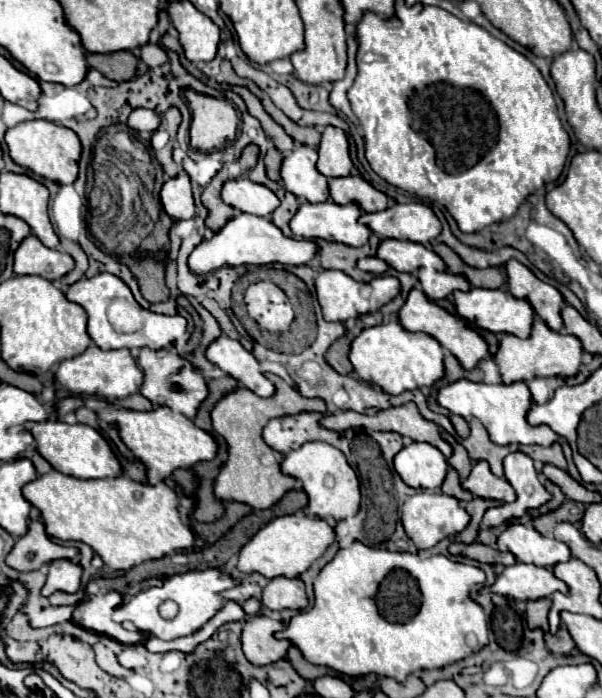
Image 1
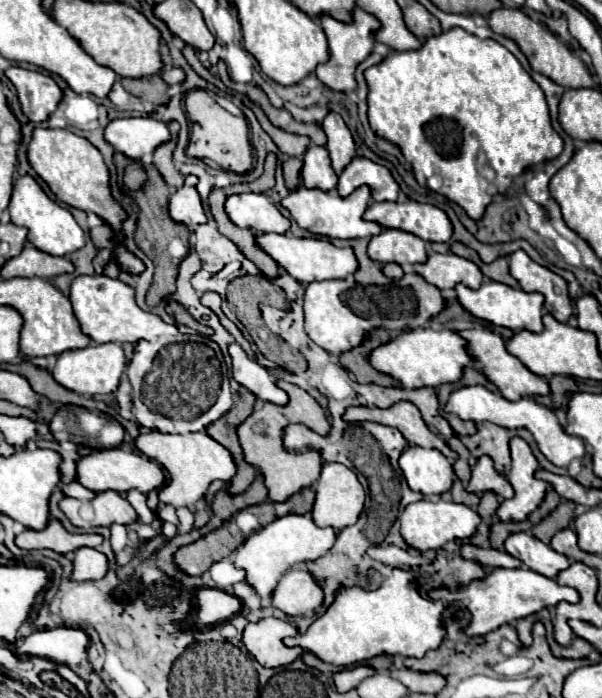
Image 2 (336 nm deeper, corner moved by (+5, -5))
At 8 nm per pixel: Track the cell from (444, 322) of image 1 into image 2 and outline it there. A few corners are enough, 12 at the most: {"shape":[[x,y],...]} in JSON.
{"shape":[[460,331],[508,401],[550,395],[548,379],[508,353],[497,331]]}

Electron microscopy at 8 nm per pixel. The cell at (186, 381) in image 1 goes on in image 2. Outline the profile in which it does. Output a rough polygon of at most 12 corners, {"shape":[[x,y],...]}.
{"shape":[[198,333],[140,341],[134,415],[162,433],[202,431],[232,409]]}

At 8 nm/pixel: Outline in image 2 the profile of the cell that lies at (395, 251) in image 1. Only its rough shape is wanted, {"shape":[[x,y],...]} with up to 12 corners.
{"shape":[[384,229],[370,239],[378,263],[426,261],[426,243],[408,231]]}

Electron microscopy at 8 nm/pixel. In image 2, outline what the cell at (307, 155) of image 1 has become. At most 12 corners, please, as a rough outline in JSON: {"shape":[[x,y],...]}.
{"shape":[[310,145],[304,155],[306,187],[334,191],[338,175],[326,147]]}

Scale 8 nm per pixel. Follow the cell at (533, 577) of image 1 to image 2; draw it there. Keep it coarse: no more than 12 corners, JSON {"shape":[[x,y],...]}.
{"shape":[[498,567],[428,595],[468,609],[468,637],[514,625],[576,589],[536,571]]}

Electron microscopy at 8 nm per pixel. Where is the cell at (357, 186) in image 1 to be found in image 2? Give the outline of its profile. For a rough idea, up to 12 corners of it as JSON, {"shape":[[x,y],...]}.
{"shape":[[354,157],[336,191],[348,197],[360,185],[374,201],[396,201],[400,193],[390,169]]}

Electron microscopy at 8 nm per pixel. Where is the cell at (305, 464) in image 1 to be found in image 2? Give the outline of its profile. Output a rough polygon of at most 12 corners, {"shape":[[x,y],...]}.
{"shape":[[324,463],[312,509],[318,527],[358,521],[364,489],[342,463]]}

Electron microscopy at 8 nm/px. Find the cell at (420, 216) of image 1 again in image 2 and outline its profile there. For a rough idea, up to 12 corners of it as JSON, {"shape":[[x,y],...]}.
{"shape":[[380,201],[364,219],[424,241],[450,241],[448,215],[430,203]]}

